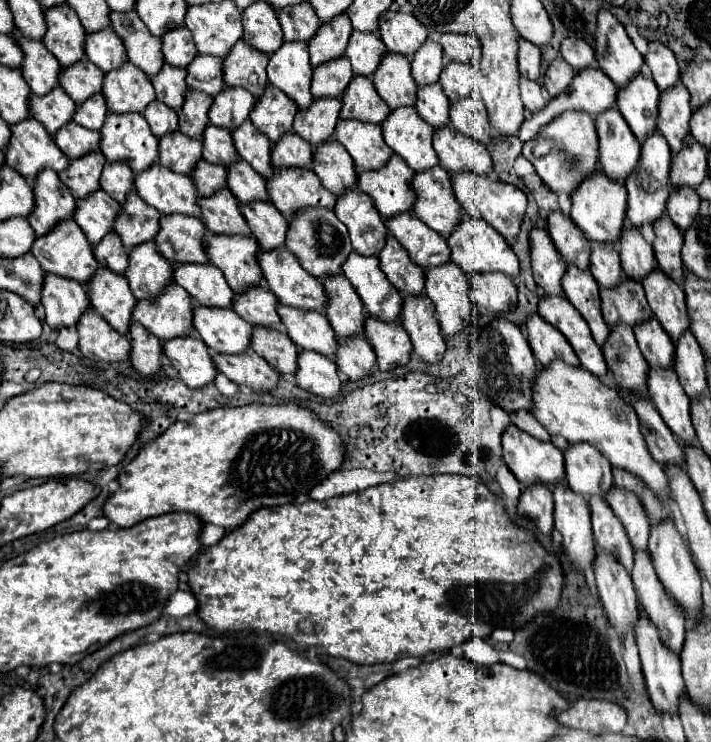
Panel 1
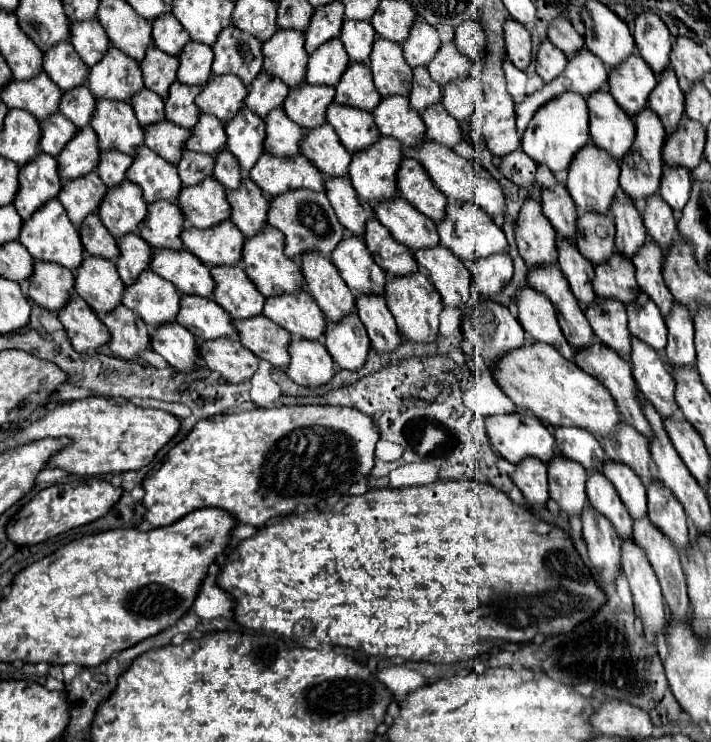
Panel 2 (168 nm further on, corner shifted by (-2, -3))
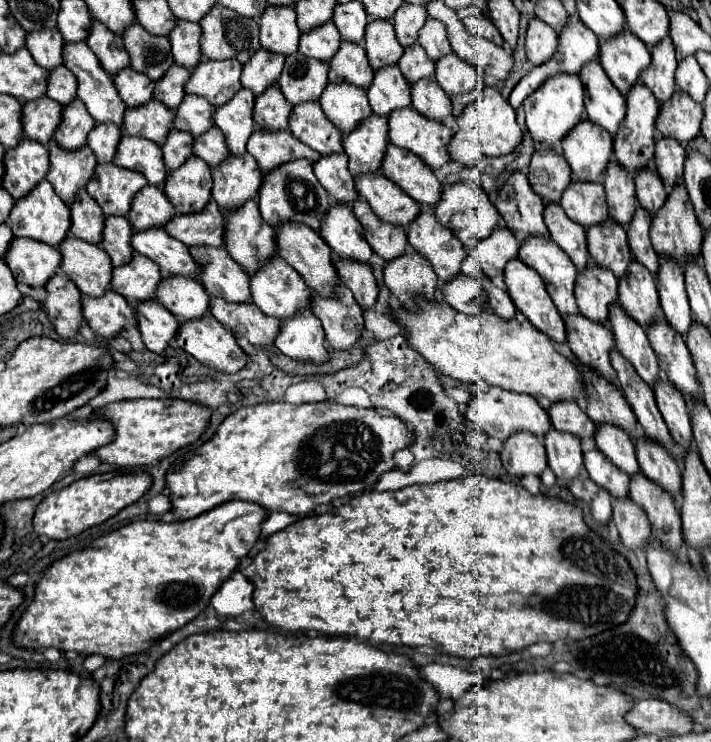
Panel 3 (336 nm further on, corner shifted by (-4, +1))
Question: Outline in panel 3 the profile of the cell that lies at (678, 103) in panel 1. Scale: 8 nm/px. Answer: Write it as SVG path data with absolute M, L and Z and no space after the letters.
M664 38L660 46L652 50L652 64L640 76L640 82L652 90L658 102L668 102L676 92L676 58L670 38Z

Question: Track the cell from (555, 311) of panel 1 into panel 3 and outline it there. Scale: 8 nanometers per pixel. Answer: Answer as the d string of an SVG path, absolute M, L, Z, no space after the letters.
M546 238L524 240L518 258L540 274L552 302L556 304L558 312L564 318L580 312L574 300L576 268L552 240Z

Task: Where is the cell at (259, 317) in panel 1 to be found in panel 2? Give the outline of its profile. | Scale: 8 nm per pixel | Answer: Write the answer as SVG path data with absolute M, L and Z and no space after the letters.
M214 266L210 272L216 282L214 300L230 318L244 320L262 314L266 298L256 290L240 266Z

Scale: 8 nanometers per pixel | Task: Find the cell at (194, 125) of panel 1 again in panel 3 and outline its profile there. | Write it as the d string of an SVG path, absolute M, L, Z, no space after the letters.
M172 64L170 70L156 82L154 88L154 98L160 100L164 106L170 110L178 110L180 102L184 100L184 82L188 82L190 72L178 64Z

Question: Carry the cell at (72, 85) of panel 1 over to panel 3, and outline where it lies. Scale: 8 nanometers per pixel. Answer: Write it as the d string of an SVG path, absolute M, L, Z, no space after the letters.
M56 28L28 34L26 48L34 56L36 64L48 72L64 66L64 38Z

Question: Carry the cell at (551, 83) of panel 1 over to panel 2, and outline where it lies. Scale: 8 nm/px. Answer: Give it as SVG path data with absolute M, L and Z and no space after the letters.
M544 40L536 54L536 72L544 82L554 80L566 68L566 56L550 40Z

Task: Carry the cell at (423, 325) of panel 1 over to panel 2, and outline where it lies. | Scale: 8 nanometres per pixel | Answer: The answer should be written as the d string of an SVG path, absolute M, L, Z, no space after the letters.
M424 272L396 276L384 286L384 300L392 316L396 318L398 330L414 342L434 342L438 338L438 318L442 312L442 300L438 290L432 286Z

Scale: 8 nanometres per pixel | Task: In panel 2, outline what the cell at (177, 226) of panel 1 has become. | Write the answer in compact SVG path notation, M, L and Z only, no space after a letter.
M166 200L148 204L148 216L140 224L140 236L152 248L182 248L178 234L184 228L184 218L176 204Z

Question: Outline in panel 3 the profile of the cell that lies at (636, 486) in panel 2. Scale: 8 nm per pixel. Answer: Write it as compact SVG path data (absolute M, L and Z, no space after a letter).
M600 426L596 430L596 446L598 450L622 472L626 472L628 476L636 476L640 472L638 462L636 462L636 452L634 452L634 444L628 438L628 434L624 434L624 430L616 428L616 426Z

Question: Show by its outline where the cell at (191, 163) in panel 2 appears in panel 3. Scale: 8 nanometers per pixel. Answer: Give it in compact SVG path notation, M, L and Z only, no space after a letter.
M176 128L170 130L162 150L164 150L164 162L166 162L166 168L168 170L176 170L180 168L186 158L192 156L192 134L188 132L180 132Z

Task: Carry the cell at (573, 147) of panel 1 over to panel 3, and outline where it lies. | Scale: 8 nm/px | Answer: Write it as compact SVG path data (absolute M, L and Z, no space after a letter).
M558 74L554 78L548 78L540 90L530 94L524 100L524 112L526 112L526 128L534 142L542 144L544 148L556 148L568 132L584 118L584 86L578 76L570 74Z

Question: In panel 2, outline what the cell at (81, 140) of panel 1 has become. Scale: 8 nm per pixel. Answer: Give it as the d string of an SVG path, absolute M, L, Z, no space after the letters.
M60 112L46 120L40 120L40 150L56 156L66 146L66 142L78 132L78 128Z

